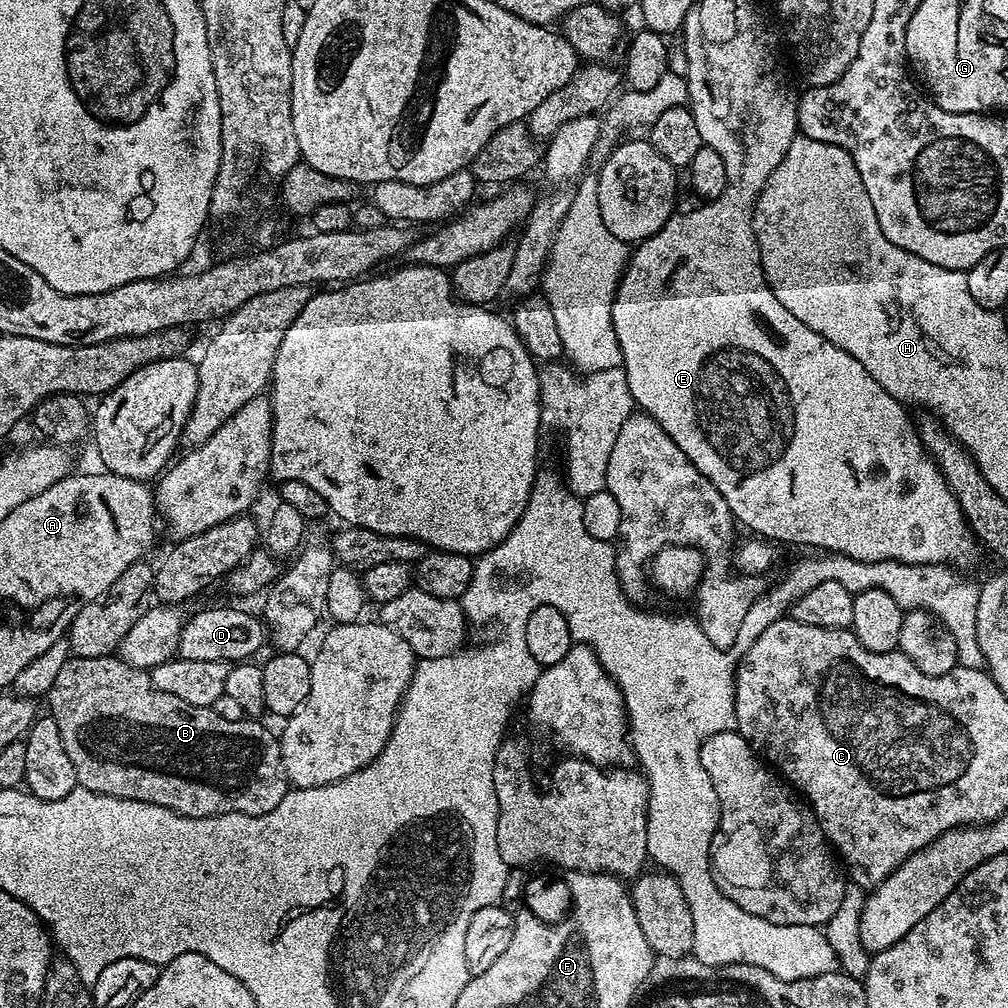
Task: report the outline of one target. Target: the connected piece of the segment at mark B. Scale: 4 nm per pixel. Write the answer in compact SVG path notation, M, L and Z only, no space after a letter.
M119 655L98 658L72 656L64 663L62 670L58 670L58 678L54 678L54 686L50 686L46 703L48 703L47 711L54 718L54 722L58 722L58 734L62 734L62 746L66 746L66 754L70 754L70 762L74 762L77 785L91 792L97 792L103 796L117 796L119 800L150 802L163 808L171 808L173 812L183 816L221 816L223 812L241 812L247 816L261 816L274 810L274 806L278 806L278 802L282 802L282 798L290 791L288 775L284 773L279 739L274 738L274 732L272 736L271 730L266 725L260 724L264 722L256 718L230 722L226 718L218 718L213 708L190 706L182 702L182 698L174 698L174 694L166 694L158 690L154 686L151 675L145 669L128 664L121 660Z

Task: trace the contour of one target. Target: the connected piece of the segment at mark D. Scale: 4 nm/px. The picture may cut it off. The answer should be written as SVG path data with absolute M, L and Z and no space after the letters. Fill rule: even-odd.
M237 606L204 608L189 615L180 631L178 652L183 659L194 662L244 662L266 642L266 630L259 615L243 612Z

